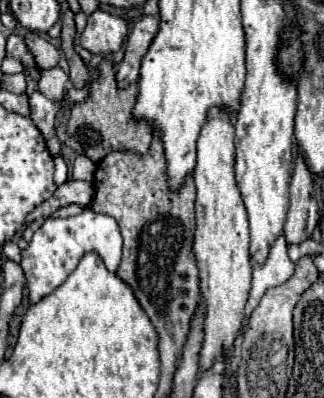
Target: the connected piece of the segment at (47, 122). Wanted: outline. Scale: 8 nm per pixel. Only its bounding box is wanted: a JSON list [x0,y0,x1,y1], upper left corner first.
[29,91,61,157]

